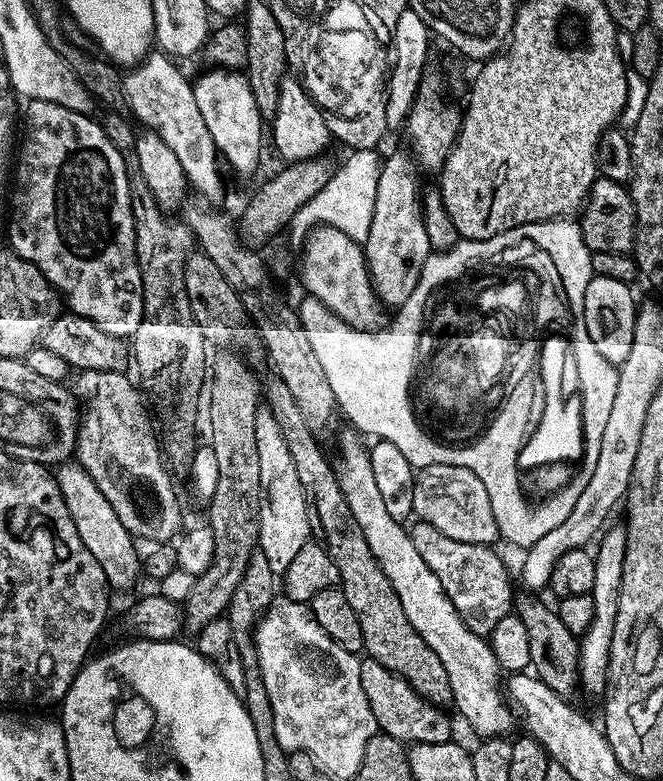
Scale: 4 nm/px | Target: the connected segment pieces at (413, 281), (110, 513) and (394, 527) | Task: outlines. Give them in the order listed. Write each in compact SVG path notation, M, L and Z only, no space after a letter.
M392 156L383 161L378 178L378 195L374 198L374 218L370 234L362 244L372 285L384 306L399 306L413 293L422 274L422 266L432 252L426 238L422 184L412 173L412 164L404 156Z
M65 462L55 469L56 484L60 488L62 498L66 502L66 510L70 510L70 518L74 522L74 530L82 538L86 550L98 558L102 570L106 574L109 585L113 589L128 588L142 572L142 556L136 553L134 537L122 526L118 514L114 514L114 506L106 502L102 490L94 486L94 478L86 474L79 462Z
M347 431L340 436L338 479L342 494L346 494L346 506L350 506L354 522L358 522L366 537L370 554L378 558L386 578L390 578L390 586L394 586L394 594L398 594L398 602L402 602L406 618L410 618L410 626L414 626L414 630L422 634L426 646L430 646L430 650L438 654L442 666L446 666L446 678L450 678L454 708L464 715L465 722L477 732L477 737L503 737L510 733L508 731L512 728L514 712L502 691L502 676L491 644L485 637L468 628L468 623L460 617L458 610L450 602L446 590L442 590L438 574L434 574L434 570L430 570L430 566L422 562L422 554L418 554L414 546L411 531L386 511L386 502L382 502L378 482L374 482L369 449L366 444L364 448L364 440L355 431Z

